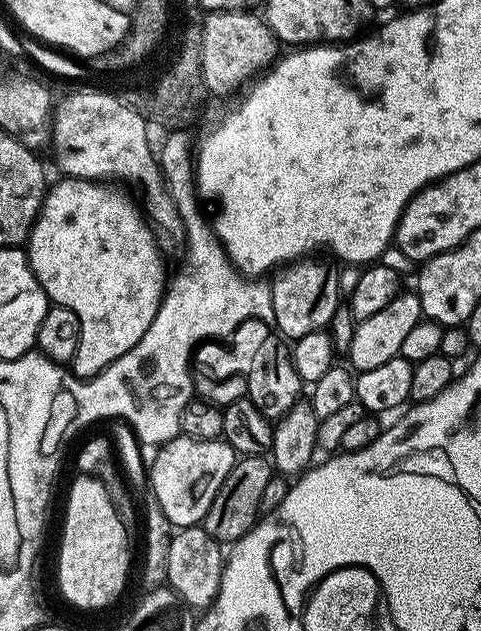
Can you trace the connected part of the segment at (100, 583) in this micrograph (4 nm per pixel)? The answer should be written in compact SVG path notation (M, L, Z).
M78 475L70 485L70 494L66 497L66 522L62 525L62 546L58 549L58 589L66 601L71 601L78 609L102 609L110 605L126 589L126 576L130 573L130 537L131 534L124 527L122 517L118 513L118 507L114 498L110 496L110 490L97 476Z

